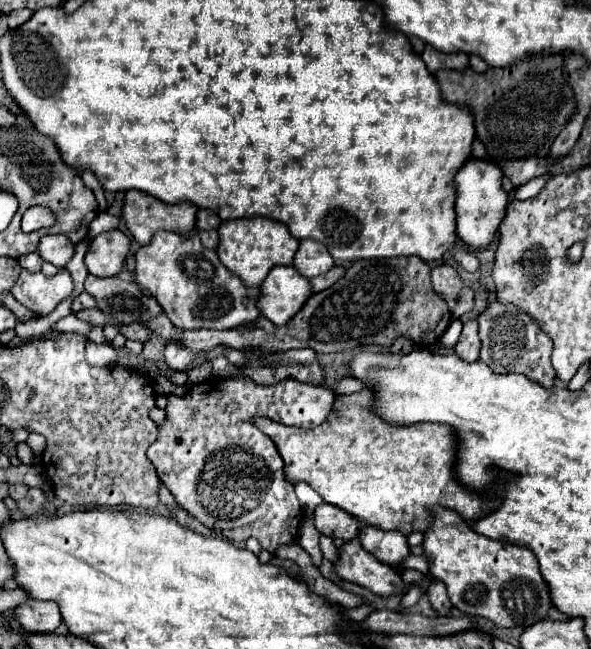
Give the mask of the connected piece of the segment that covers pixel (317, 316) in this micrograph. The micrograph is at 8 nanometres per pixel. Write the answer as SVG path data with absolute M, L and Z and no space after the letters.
M411 255L411 257L391 257L391 259L365 259L355 261L347 273L329 289L311 295L305 307L289 323L273 325L269 319L261 317L253 327L237 327L237 331L181 331L161 317L153 317L145 323L151 337L143 343L141 357L147 361L161 361L167 343L179 343L191 351L209 351L209 347L227 345L231 349L259 349L263 353L289 351L297 347L311 347L315 353L333 351L357 351L367 345L381 345L389 349L397 337L409 337L419 347L431 347L439 343L441 335L451 323L451 313L447 303L433 291L431 267Z

